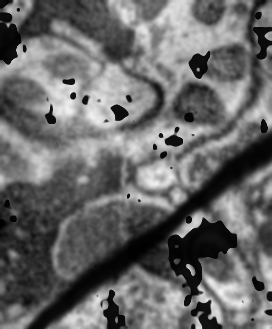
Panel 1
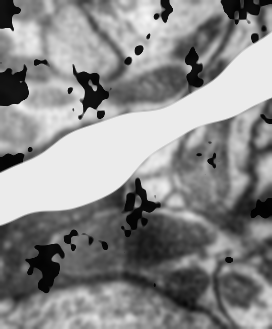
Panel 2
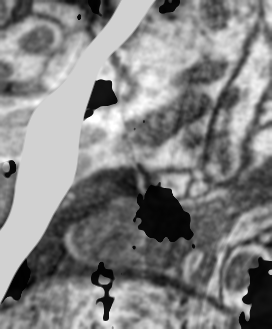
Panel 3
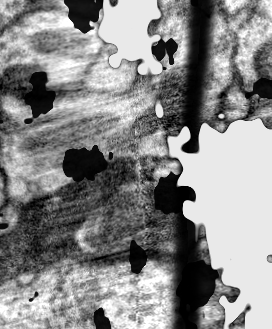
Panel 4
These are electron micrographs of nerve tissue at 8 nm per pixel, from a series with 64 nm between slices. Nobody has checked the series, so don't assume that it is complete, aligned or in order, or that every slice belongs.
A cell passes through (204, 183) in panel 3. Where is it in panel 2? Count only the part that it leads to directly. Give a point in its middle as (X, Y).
(176, 201)

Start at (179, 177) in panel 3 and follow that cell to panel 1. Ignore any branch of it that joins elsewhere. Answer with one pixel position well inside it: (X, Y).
(160, 175)

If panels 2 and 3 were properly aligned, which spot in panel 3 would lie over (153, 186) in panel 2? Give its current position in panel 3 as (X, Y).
(172, 177)

